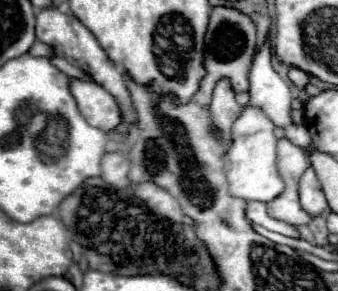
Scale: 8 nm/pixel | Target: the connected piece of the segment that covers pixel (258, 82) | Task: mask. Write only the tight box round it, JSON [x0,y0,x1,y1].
[248,31,312,151]

